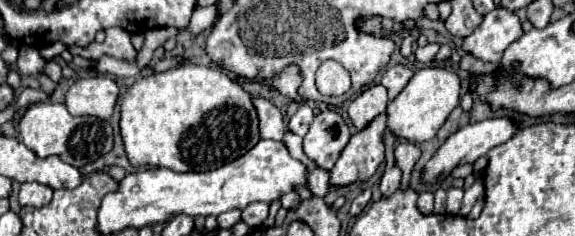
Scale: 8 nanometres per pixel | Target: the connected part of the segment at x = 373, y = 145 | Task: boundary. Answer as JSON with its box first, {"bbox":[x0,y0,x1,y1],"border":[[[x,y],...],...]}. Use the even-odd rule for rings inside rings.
{"bbox":[330,114,386,184],"border":[[[378,114],[364,130],[354,134],[330,170],[332,184],[368,180],[384,160],[386,114]]]}

